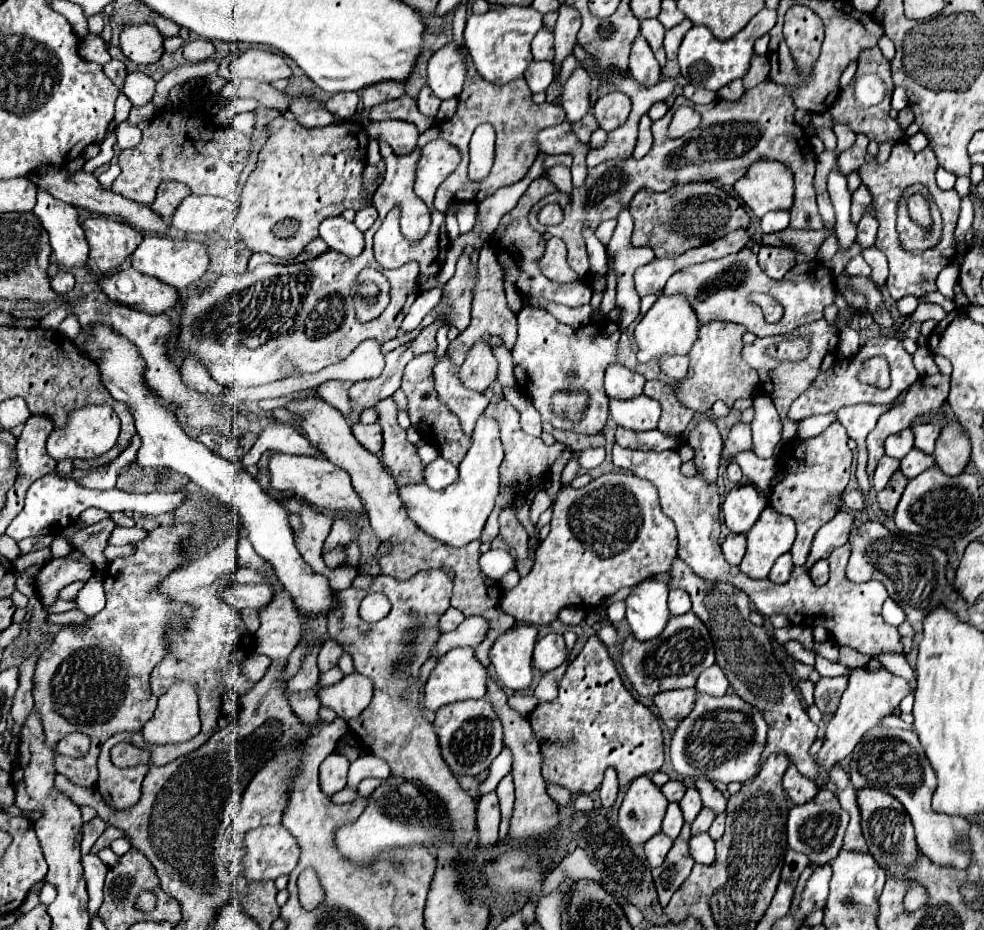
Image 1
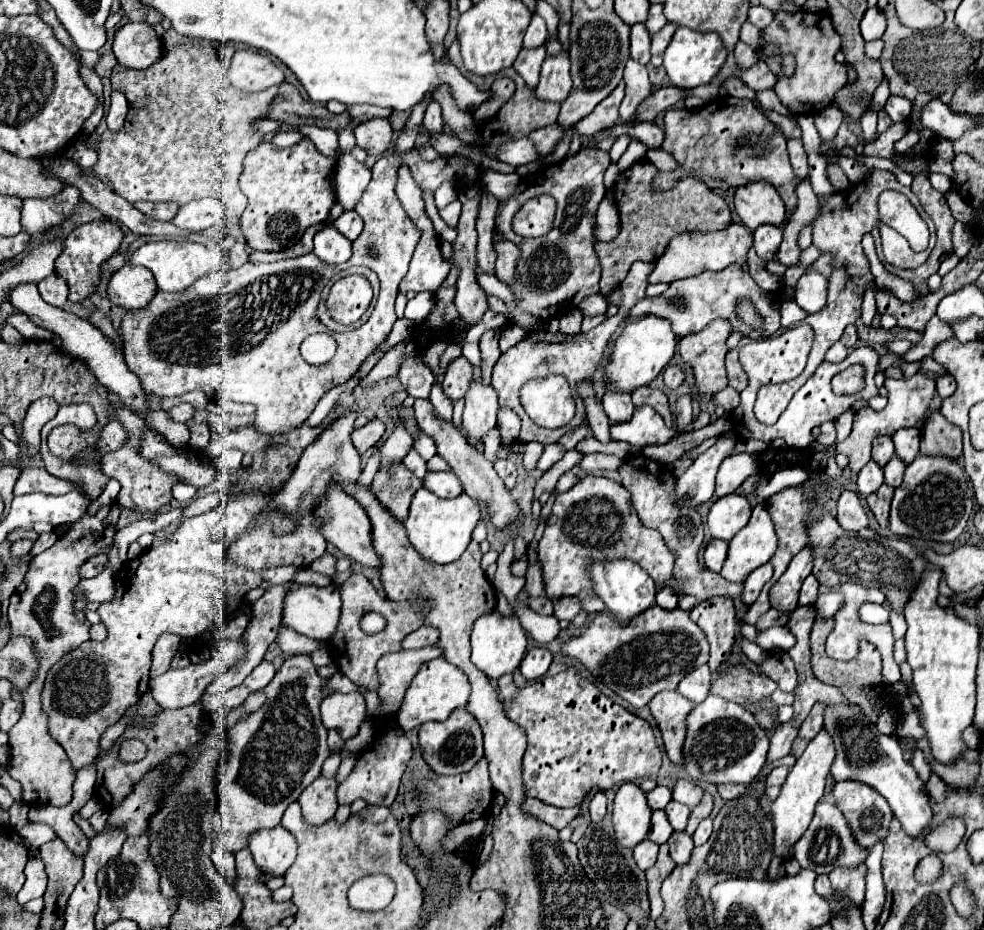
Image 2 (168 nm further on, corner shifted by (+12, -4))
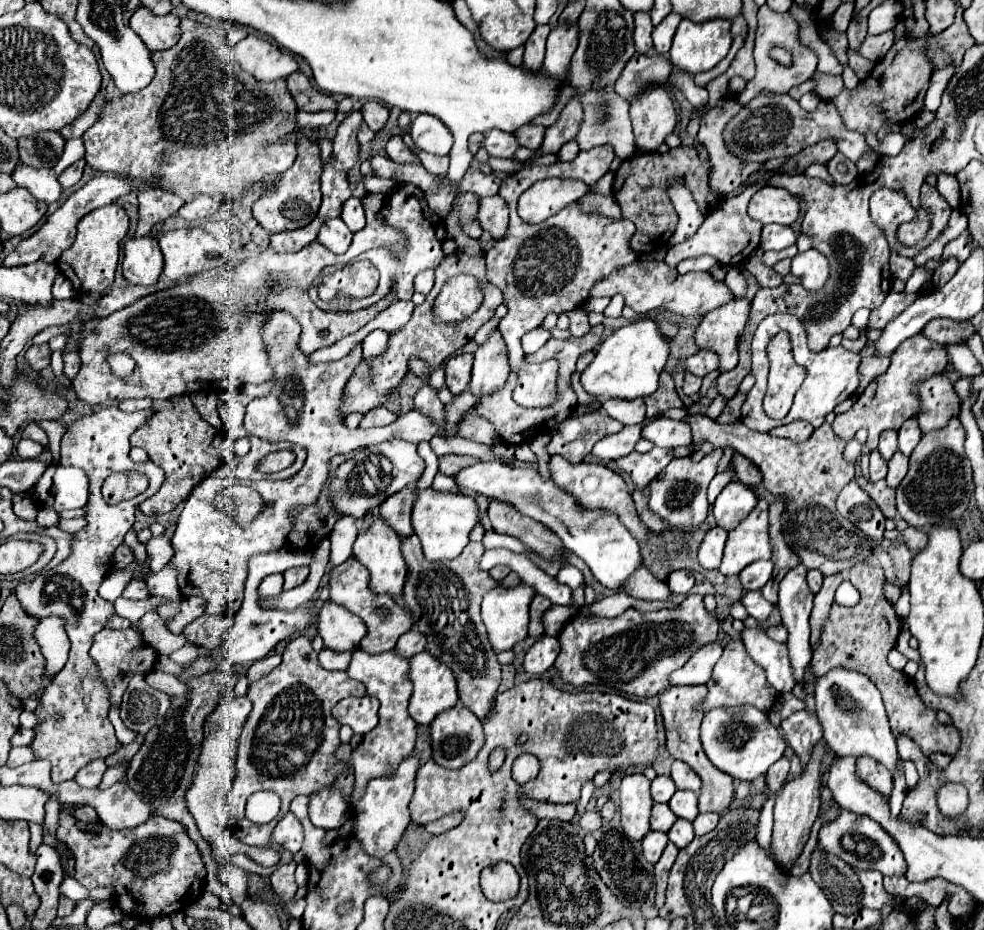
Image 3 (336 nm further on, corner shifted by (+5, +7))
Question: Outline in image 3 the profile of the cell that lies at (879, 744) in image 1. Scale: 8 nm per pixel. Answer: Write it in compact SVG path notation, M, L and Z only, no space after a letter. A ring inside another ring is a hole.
M837 667L823 677L817 677L815 707L817 707L817 719L823 727L823 741L833 749L835 755L839 757L869 755L877 763L885 765L889 771L895 773L895 765L899 759L897 745L889 729L881 693L867 675L849 671L845 667Z

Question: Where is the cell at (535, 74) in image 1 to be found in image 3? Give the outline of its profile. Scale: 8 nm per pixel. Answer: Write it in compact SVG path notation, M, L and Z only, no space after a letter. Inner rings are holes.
M537 25L531 37L525 43L525 55L523 55L523 65L529 67L531 71L537 71L543 67L543 57L545 57L545 41L549 35L551 27L549 25Z

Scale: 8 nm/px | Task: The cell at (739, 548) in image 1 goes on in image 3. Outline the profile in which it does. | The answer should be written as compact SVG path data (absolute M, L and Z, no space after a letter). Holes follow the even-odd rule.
M713 527L703 537L699 547L699 563L703 569L717 569L723 557L723 547L727 541L727 531L721 527Z

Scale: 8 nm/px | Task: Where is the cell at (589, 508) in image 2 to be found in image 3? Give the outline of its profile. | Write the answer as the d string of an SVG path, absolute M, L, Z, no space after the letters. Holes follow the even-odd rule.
M553 455L551 461L549 461L549 469L551 469L551 479L563 487L565 491L569 491L571 495L575 495L579 499L579 503L583 507L589 507L589 509L595 509L595 507L607 507L609 511L613 511L621 521L623 525L631 531L631 535L637 539L637 541L645 541L647 539L647 527L641 523L641 519L637 517L637 511L635 511L635 503L627 491L627 485L623 481L623 477L611 469L607 469L605 465L599 465L599 463L579 463L579 465L573 465L569 461L565 461L563 457L559 455Z

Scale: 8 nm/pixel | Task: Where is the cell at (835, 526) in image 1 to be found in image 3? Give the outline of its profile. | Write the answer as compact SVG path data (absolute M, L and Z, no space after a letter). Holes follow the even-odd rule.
M797 565L791 573L785 575L785 579L779 585L779 613L783 619L783 627L787 629L789 637L787 637L787 651L789 651L789 661L791 661L791 669L793 669L793 677L795 683L803 687L805 683L805 673L809 669L811 663L811 643L809 643L809 613L813 607L813 593L807 587L805 581L805 573L807 569L803 565Z

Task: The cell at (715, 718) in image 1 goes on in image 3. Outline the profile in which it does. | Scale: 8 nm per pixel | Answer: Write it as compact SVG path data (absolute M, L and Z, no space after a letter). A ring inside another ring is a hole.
M729 707L713 709L703 717L701 723L701 743L709 761L729 773L735 781L753 781L765 775L767 769L783 757L787 747L781 733L769 723L767 715L755 707Z

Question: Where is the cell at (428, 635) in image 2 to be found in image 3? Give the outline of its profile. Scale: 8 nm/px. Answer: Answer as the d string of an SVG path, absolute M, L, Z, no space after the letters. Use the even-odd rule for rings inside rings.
M415 627L409 629L407 633L403 633L395 645L395 651L401 655L401 657L413 657L415 653L421 653L427 645L427 639L425 635L421 635Z

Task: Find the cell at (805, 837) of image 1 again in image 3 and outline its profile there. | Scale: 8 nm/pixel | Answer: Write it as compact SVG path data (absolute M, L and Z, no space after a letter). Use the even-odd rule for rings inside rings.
M841 809L839 817L833 823L827 823L821 827L819 847L823 851L839 855L843 861L853 865L855 869L873 869L873 871L879 871L881 875L889 875L889 877L905 875L903 853L901 853L899 845L887 835L887 831L883 831L883 827L879 827L879 823L875 823L873 819L859 817L845 809Z

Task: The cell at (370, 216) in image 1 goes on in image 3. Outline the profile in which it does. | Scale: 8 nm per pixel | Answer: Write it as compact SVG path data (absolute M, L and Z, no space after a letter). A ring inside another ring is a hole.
M351 197L351 199L343 205L343 215L341 215L341 219L347 223L347 227L349 227L353 233L361 231L361 229L365 227L365 211L363 211L361 201L355 199L355 197Z

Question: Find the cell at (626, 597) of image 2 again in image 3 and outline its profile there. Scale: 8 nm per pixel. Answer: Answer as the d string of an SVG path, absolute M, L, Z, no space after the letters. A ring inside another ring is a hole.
M483 461L463 469L455 481L461 489L481 493L487 499L511 503L519 513L543 523L573 555L581 557L589 565L595 579L609 591L615 591L641 563L637 539L611 511L581 507L571 493L557 487L551 479L543 479L533 465L501 465L497 461Z

